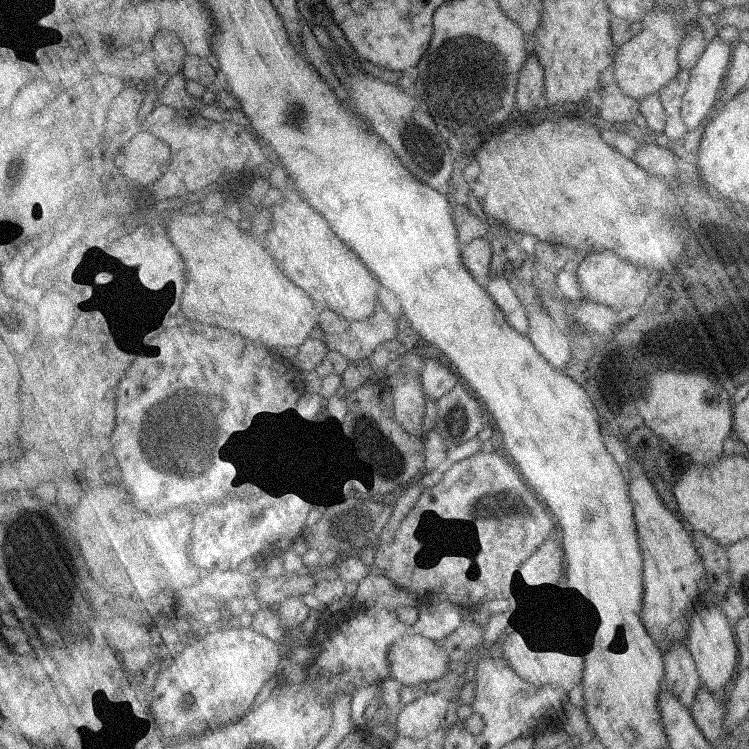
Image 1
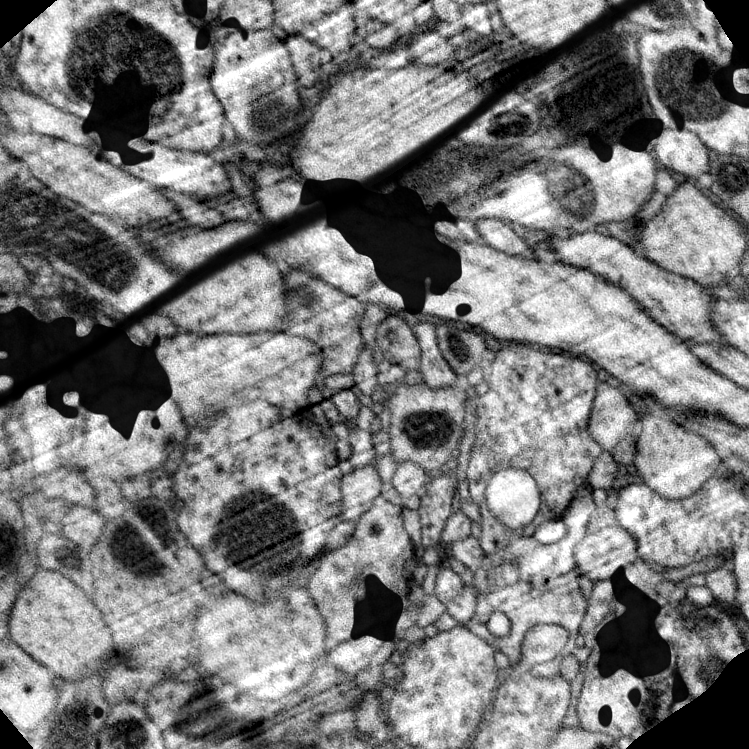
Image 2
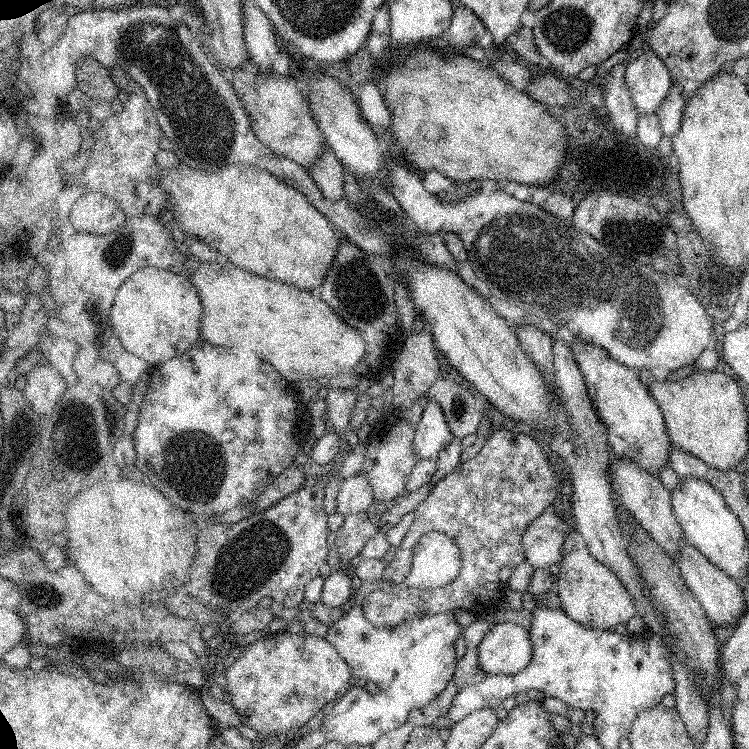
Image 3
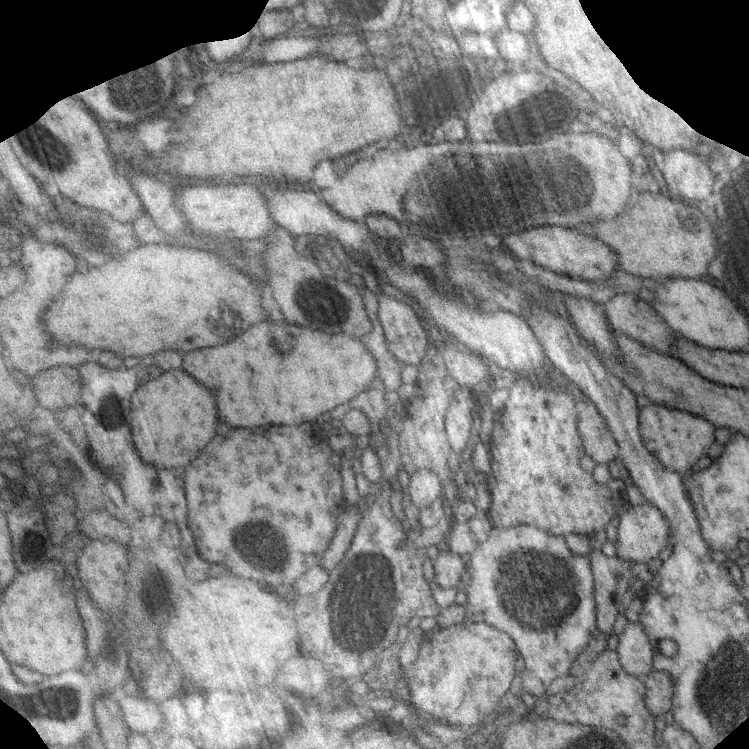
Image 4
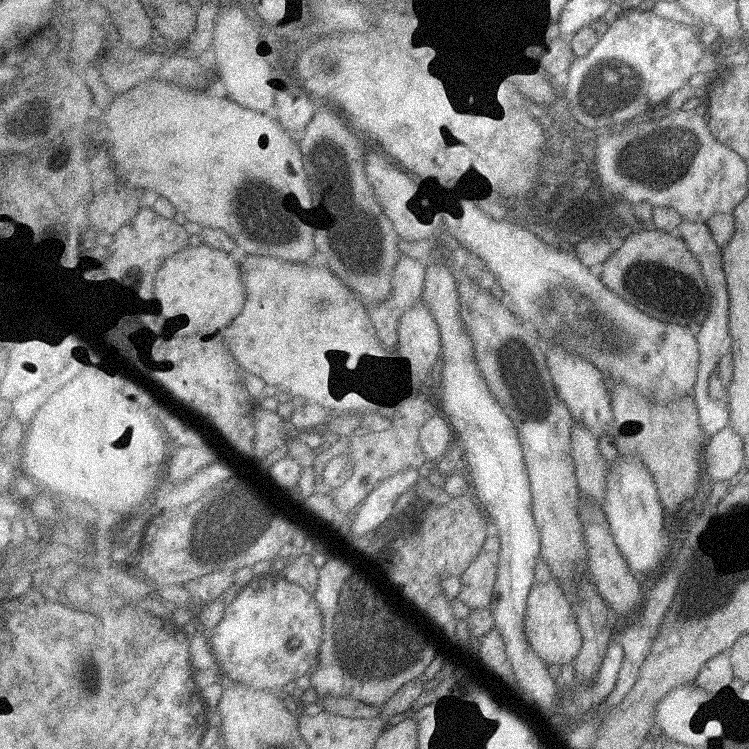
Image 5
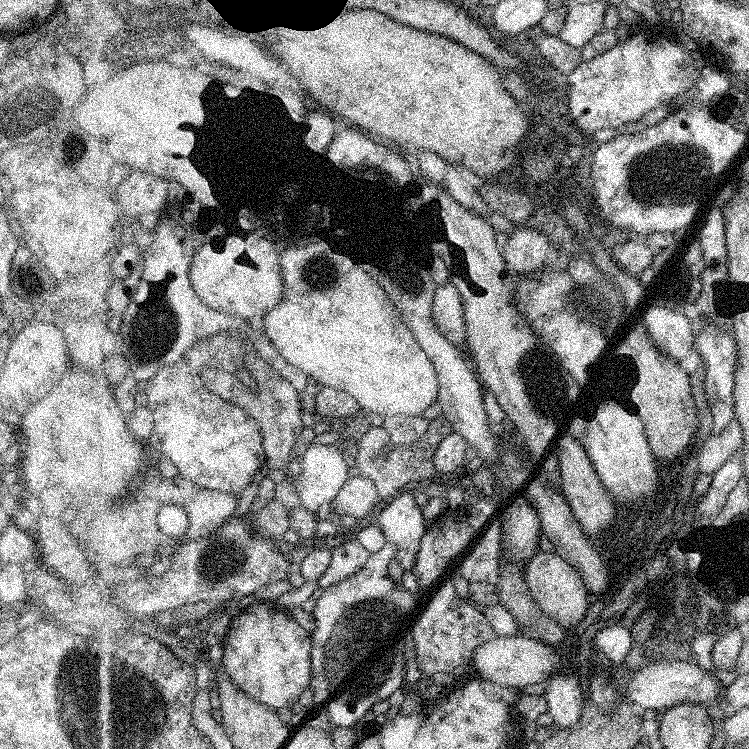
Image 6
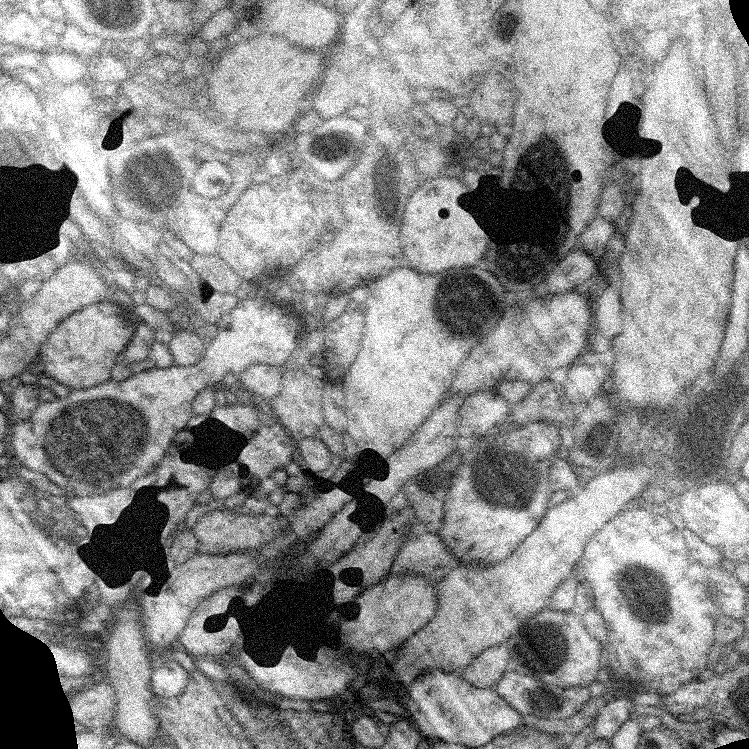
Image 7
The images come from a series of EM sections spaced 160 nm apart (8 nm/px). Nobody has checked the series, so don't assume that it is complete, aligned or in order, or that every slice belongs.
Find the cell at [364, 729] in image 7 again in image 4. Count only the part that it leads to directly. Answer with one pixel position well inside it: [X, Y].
[687, 172]

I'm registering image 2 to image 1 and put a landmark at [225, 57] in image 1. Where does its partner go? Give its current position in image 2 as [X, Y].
[63, 241]

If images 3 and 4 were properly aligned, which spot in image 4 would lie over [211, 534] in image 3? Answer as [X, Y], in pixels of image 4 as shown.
[316, 595]

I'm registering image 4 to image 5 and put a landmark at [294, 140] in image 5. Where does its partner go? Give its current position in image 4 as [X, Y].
[160, 239]

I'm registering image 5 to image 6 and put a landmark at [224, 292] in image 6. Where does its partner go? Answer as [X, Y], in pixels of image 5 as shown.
[203, 308]

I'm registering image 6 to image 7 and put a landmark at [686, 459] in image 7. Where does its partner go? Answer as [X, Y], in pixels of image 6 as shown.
[545, 102]

